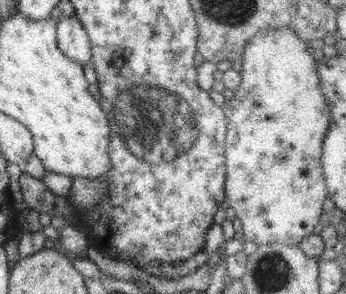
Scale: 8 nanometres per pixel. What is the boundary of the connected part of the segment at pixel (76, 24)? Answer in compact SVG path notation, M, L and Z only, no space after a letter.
M61 16L57 22L57 45L74 62L82 66L92 65L90 39L78 17Z

